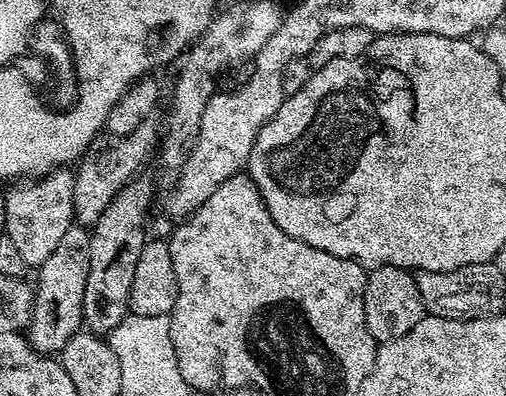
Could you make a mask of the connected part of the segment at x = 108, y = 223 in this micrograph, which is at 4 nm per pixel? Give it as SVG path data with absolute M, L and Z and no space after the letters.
M140 173L114 196L91 228L83 326L94 335L111 336L113 329L130 314L130 287L134 285L134 269L146 241L144 218L148 215L151 201L152 179Z

